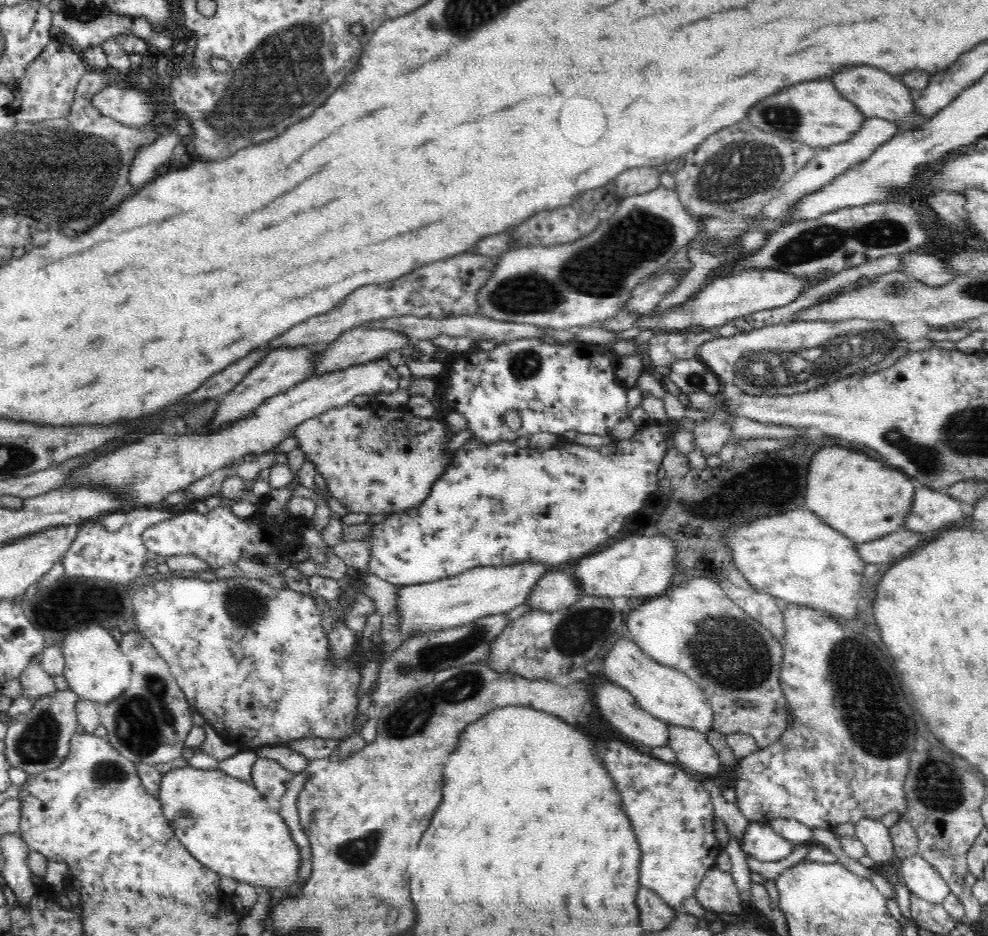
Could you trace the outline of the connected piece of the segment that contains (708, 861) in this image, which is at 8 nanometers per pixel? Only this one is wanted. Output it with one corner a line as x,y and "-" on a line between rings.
605,740
599,744
602,763
619,789
624,813
632,822
642,850
640,884
652,888
677,913
682,913
682,902
693,896
701,877
715,866
722,851
714,837
710,791
677,764
640,753
621,741

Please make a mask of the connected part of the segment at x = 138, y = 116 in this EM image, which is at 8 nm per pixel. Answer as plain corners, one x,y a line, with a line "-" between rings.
120,85
100,88
89,98
89,104
104,116
108,116
126,128
145,128
154,124
157,103
145,92

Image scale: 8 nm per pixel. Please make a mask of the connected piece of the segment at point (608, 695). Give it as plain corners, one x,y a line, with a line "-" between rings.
606,680
596,686
596,704
600,708
598,713
601,720
608,722
617,728
624,736
632,739
636,743
644,743
644,746
652,748
662,748
668,743
667,724
664,720
650,714
650,712
640,708
636,699
620,685

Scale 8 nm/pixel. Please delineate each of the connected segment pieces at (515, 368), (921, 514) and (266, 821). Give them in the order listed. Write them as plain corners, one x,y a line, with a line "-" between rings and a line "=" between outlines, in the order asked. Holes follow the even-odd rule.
580,337
566,343
558,343
553,339
523,338
497,344
495,348
490,351
485,351
477,347
471,351
455,354
445,363
445,370
438,375
438,380
442,380
442,384
447,380
447,385
440,389
440,397
444,399
444,404
449,406
446,411
456,411
466,419
467,429
472,432
471,439
481,440
484,443
492,443
498,440
514,443
520,436
529,438
532,434
538,432
550,432
555,435
561,435
564,434
564,432
570,432
570,430
584,434
598,434
598,436
608,437
608,432
610,432
618,422
625,418
627,412
628,386
616,375
616,364
618,364
618,359
616,358
617,355
607,346
603,346
602,344
590,344
-
508,410
517,410
520,413
520,418
523,421
521,422
519,430
512,430
512,428
508,427
506,421
504,421
504,414
506,414
=
918,485
902,521
902,529
931,534
948,525
961,524
968,519
960,502
948,493
=
189,764
180,765
169,769
160,778
157,797
161,804
161,814
167,820
177,842
210,871
216,871
216,874
222,877
230,876
234,880
267,889
286,888
298,880
300,850
292,839
284,818
278,813
277,806
268,803
252,782
228,776
228,773
219,768
201,770

